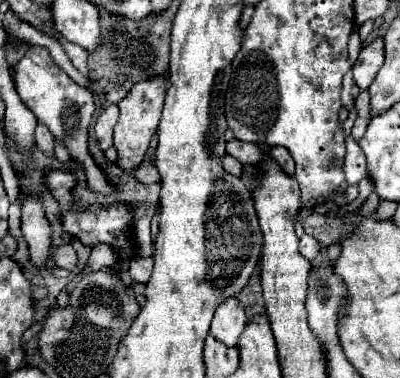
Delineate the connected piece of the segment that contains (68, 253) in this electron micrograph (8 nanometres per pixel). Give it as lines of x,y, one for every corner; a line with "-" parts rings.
63,244
63,246
55,248
51,252
51,258
53,258
53,262
59,268
65,268
69,272
77,272
77,268
79,268
79,258
77,258
77,254
75,254
75,250
73,250
71,244

